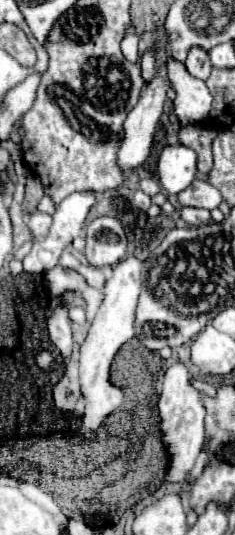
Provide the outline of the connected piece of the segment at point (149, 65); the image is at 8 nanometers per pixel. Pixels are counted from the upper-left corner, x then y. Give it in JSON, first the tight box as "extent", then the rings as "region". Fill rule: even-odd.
{"extent":[140,49,158,83],"region":[[[146,49],[142,55],[140,55],[140,69],[142,69],[142,77],[144,77],[144,83],[150,83],[156,73],[158,73],[158,63],[156,63],[156,51],[154,49]]]}

